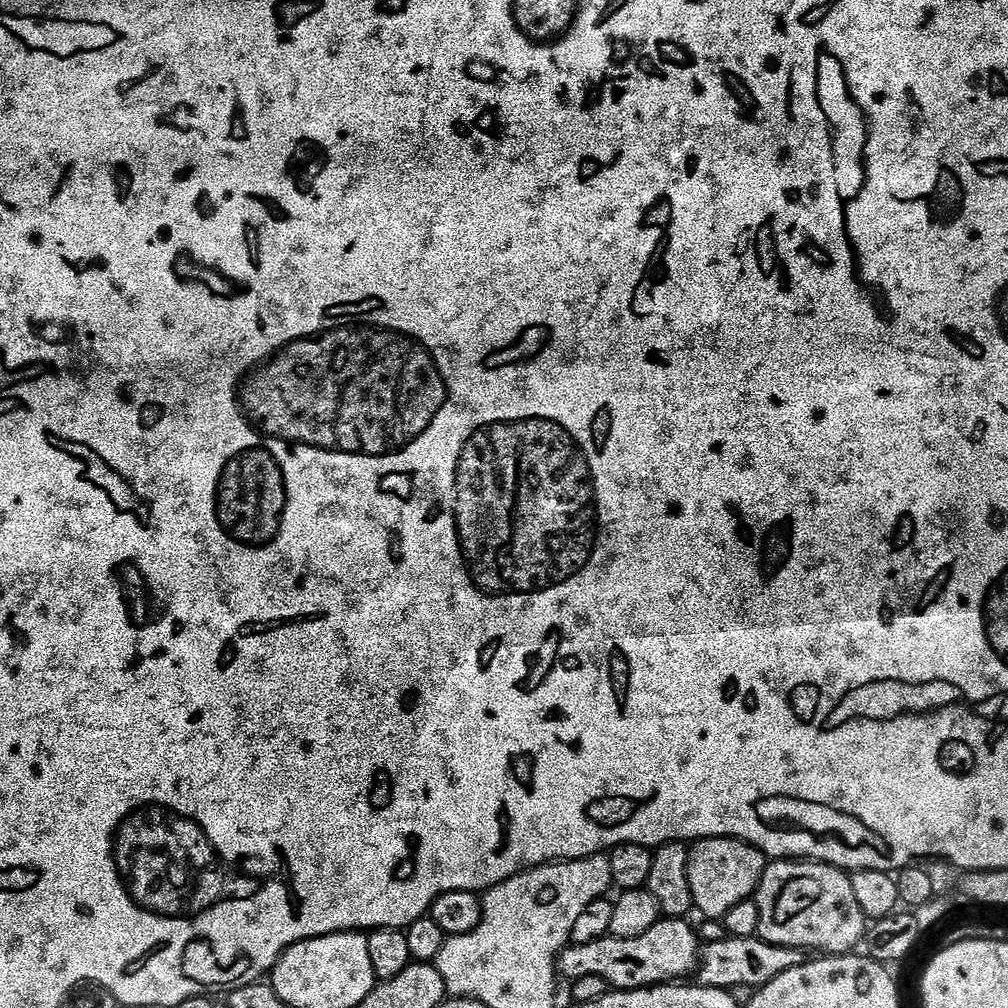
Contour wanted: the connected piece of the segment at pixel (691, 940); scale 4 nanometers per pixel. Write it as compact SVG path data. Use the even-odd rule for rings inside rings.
M661 918L646 934L638 934L638 938L618 938L614 935L603 936L600 940L585 944L569 943L558 957L558 972L565 981L597 976L602 978L613 989L632 992L636 988L654 988L669 982L680 982L697 971L702 951L702 940L695 927L688 925L684 918Z

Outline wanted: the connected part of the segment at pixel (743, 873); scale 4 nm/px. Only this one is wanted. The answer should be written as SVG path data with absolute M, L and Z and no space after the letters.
M714 836L711 838L705 838L703 840L695 841L688 849L688 873L690 874L690 894L692 895L692 902L695 911L701 912L704 918L722 918L733 906L738 906L738 902L749 899L755 893L756 888L760 885L760 879L764 873L766 867L766 857L764 853L759 852L757 848L753 848L750 844L745 844L743 840L733 840L726 836Z

